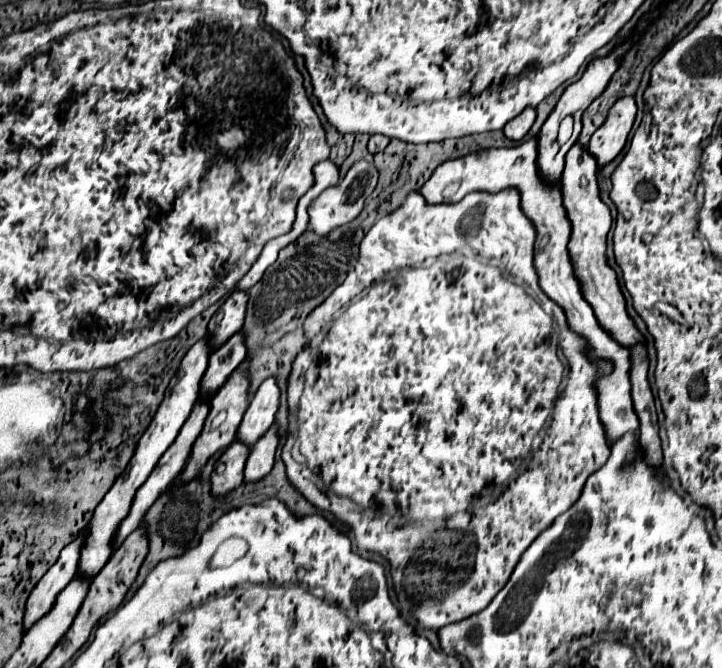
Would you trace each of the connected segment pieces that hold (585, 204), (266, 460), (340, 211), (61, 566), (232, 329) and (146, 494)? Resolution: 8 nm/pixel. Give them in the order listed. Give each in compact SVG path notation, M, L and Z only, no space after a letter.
M575 143L567 153L561 177L561 195L563 207L571 223L569 257L573 257L573 269L577 273L577 279L581 281L581 293L585 293L585 301L589 301L589 305L593 307L597 321L601 321L601 327L609 329L609 333L613 333L613 339L621 343L625 349L629 349L629 345L637 345L637 341L645 343L645 337L637 331L633 319L627 315L625 297L617 285L615 271L607 265L605 241L611 229L611 215L607 205L599 199L597 163L589 155L589 151L585 151L579 143Z
M275 421L269 427L269 431L251 447L251 453L249 453L247 463L245 463L245 481L257 481L271 471L275 451L279 445L279 433L277 431L279 431L279 423Z
M357 161L351 165L351 169L347 171L345 179L341 179L335 187L329 187L325 189L325 193L321 193L321 197L317 197L317 201L313 201L313 205L309 205L309 225L311 229L325 237L329 231L333 231L335 227L341 227L341 225L347 225L351 223L363 209L363 201L371 195L371 191L375 189L377 185L377 177L379 177L379 171L375 169L373 163L367 163L367 161Z
M81 531L81 535L61 551L57 563L41 577L41 581L31 591L25 607L23 631L27 631L35 621L45 617L45 613L49 613L51 607L55 605L57 595L73 581L77 573L77 557L81 553L83 539L85 539L85 531Z
M235 289L227 297L227 301L219 307L219 311L211 317L209 335L211 335L211 341L213 341L211 343L213 349L221 347L233 333L237 333L243 327L247 301L249 301L249 293Z
M201 399L199 403L195 403L195 407L193 407L193 411L191 411L191 415L189 415L189 419L185 421L185 425L181 427L181 431L179 431L179 435L177 435L177 439L173 441L173 445L163 453L163 457L159 459L159 463L157 463L157 467L153 469L153 473L149 475L149 479L143 483L143 487L137 491L137 495L135 495L135 501L133 501L133 507L131 507L131 511L129 511L129 515L125 517L125 521L119 525L119 533L117 533L117 543L115 543L115 549L121 545L121 541L129 535L129 533L133 533L139 525L141 525L141 519L143 519L143 513L153 505L153 501L165 491L165 487L169 487L169 483L181 473L181 469L183 469L183 465L185 465L185 461L187 461L187 457L189 457L189 453L191 453L191 447L193 447L193 443L195 443L195 439L199 437L199 433L201 433L201 429L203 429L203 423L205 423L205 417L207 417L207 413L209 413L209 401L207 399Z

